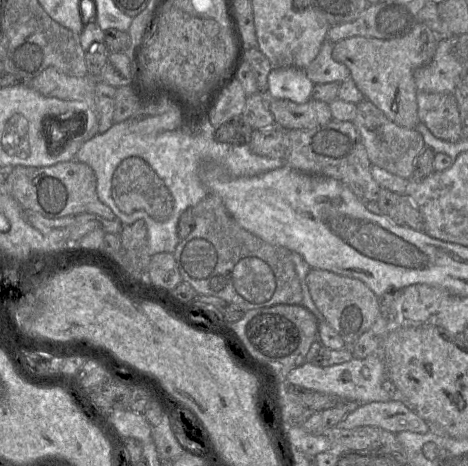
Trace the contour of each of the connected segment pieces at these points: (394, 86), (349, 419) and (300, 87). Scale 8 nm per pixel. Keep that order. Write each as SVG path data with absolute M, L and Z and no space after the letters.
M418 23L408 34L395 39L375 39L355 36L340 40L333 45L332 57L350 70L351 79L364 95L365 100L372 102L384 115L395 124L415 129L420 122L417 110L417 88L414 81L416 69L429 64L436 52L439 38L423 23Z
M401 399L360 405L335 427L352 429L361 426L374 426L395 434L403 431L424 434L430 430L428 424Z
M273 68L268 75L267 99L287 99L304 104L312 99L314 85L303 69Z

